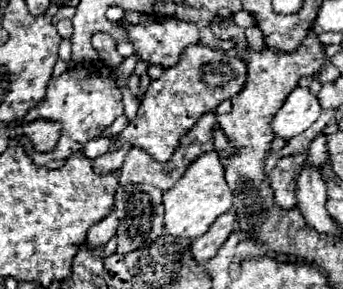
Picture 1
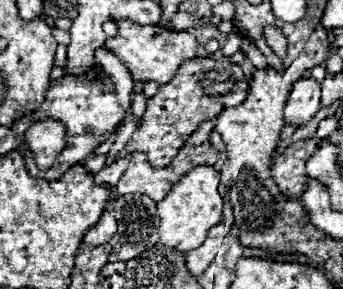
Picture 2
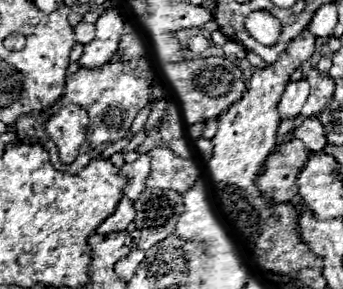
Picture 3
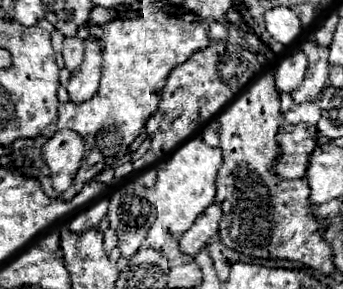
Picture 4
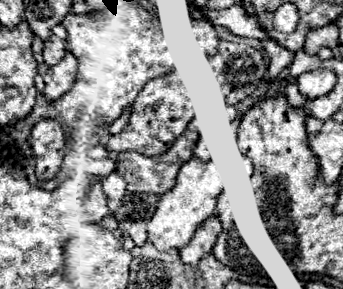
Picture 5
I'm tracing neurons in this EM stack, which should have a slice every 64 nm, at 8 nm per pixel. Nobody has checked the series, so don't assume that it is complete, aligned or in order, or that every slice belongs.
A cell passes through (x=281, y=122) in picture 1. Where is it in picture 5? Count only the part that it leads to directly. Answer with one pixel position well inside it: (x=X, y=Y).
(x=315, y=83)

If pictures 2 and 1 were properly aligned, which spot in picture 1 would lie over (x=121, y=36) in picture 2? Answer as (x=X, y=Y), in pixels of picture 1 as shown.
(x=120, y=21)

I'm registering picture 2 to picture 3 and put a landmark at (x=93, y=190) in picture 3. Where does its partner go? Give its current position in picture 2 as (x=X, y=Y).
(x=74, y=198)

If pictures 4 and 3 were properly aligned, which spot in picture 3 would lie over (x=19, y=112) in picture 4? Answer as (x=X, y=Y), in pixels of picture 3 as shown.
(x=22, y=89)

